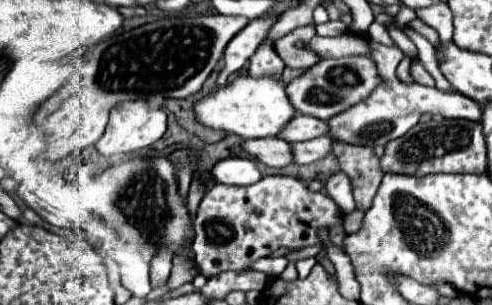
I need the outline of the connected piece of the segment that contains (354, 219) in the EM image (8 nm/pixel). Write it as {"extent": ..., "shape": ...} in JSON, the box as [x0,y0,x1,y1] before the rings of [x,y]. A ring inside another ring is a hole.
{"extent":[346,210,364,232],"shape":[[[354,210],[350,214],[346,214],[346,226],[348,226],[348,232],[356,232],[358,226],[362,224],[362,218],[364,218],[364,212],[362,210]]]}

